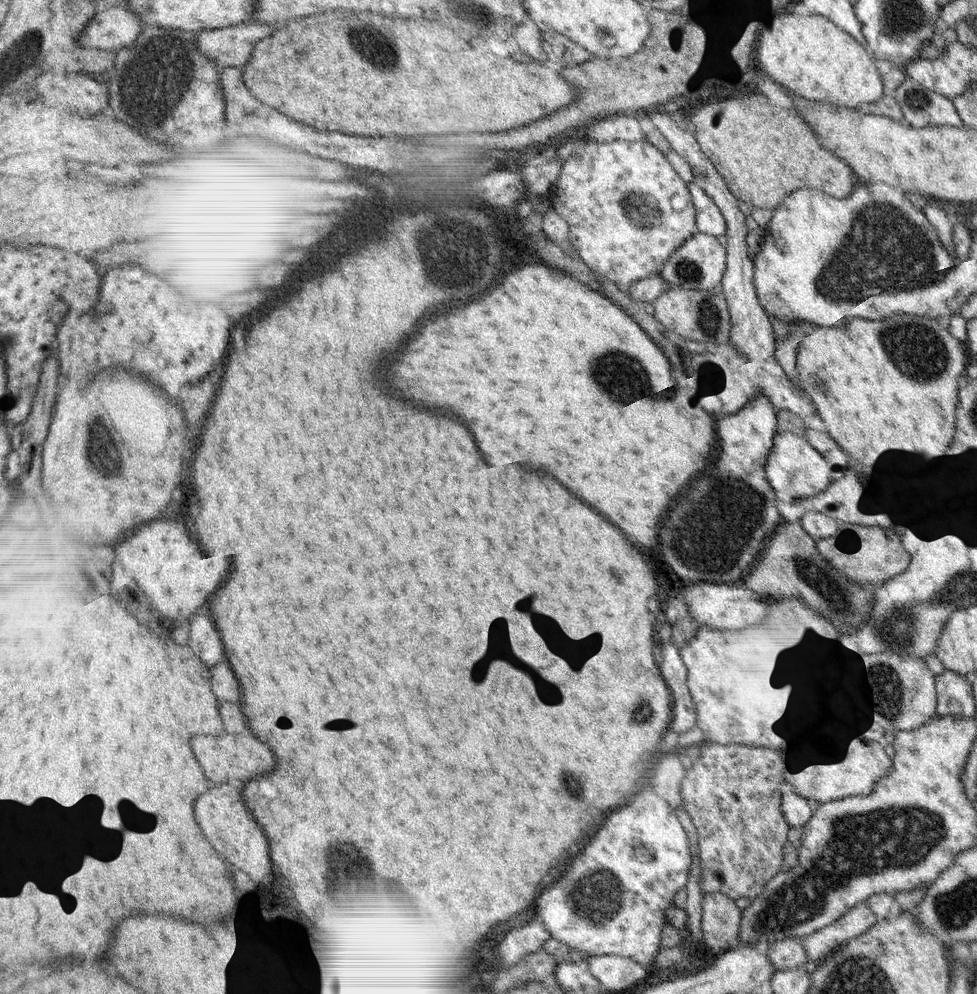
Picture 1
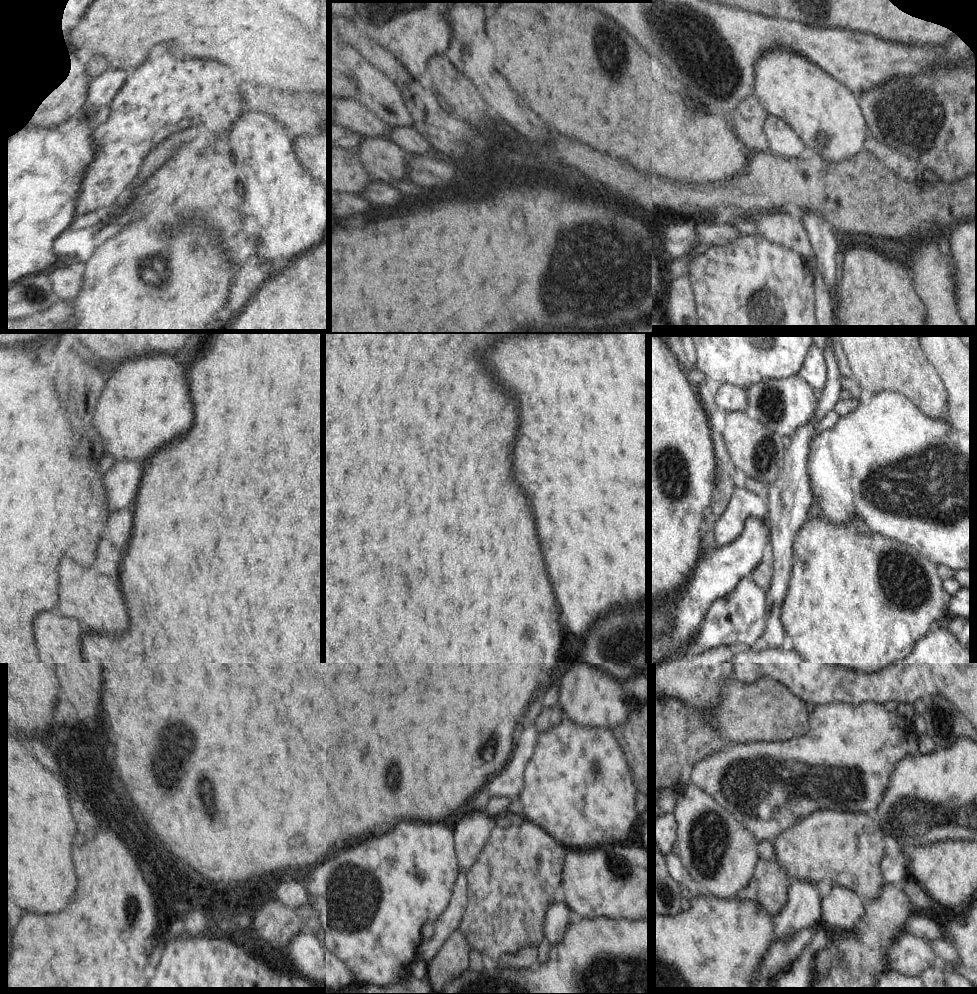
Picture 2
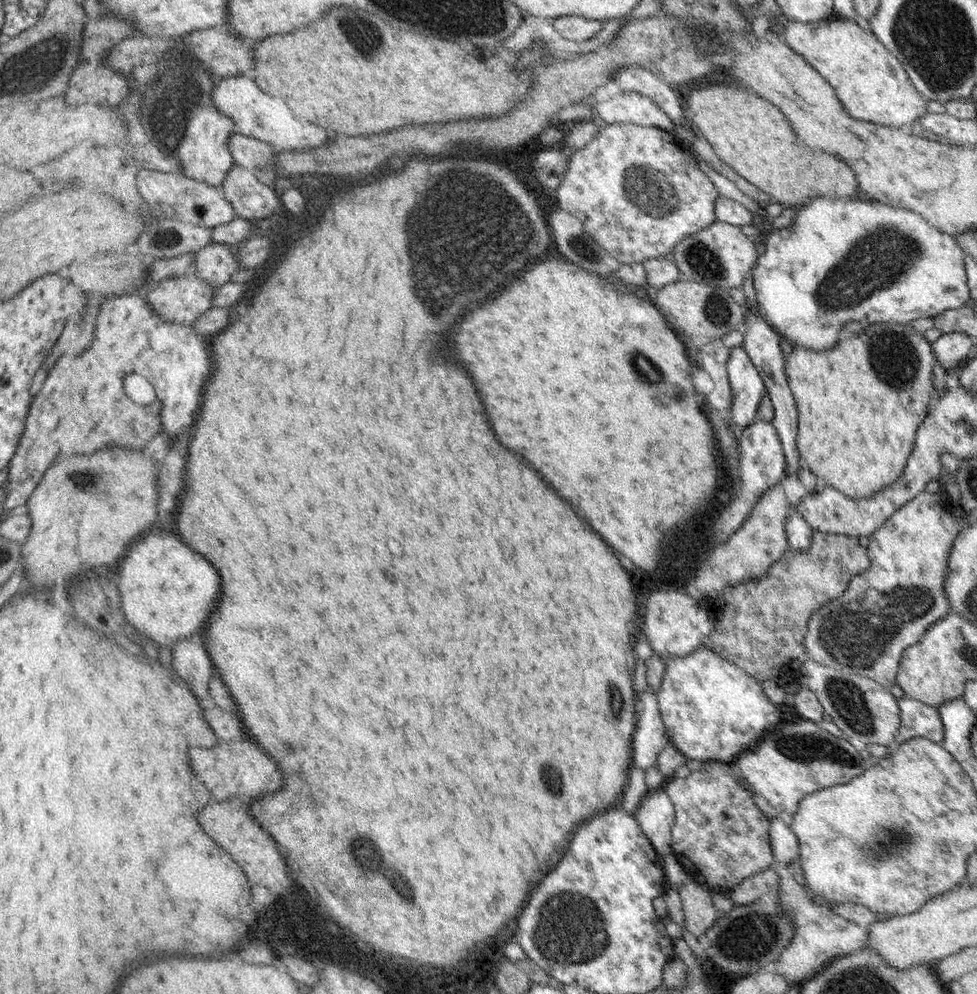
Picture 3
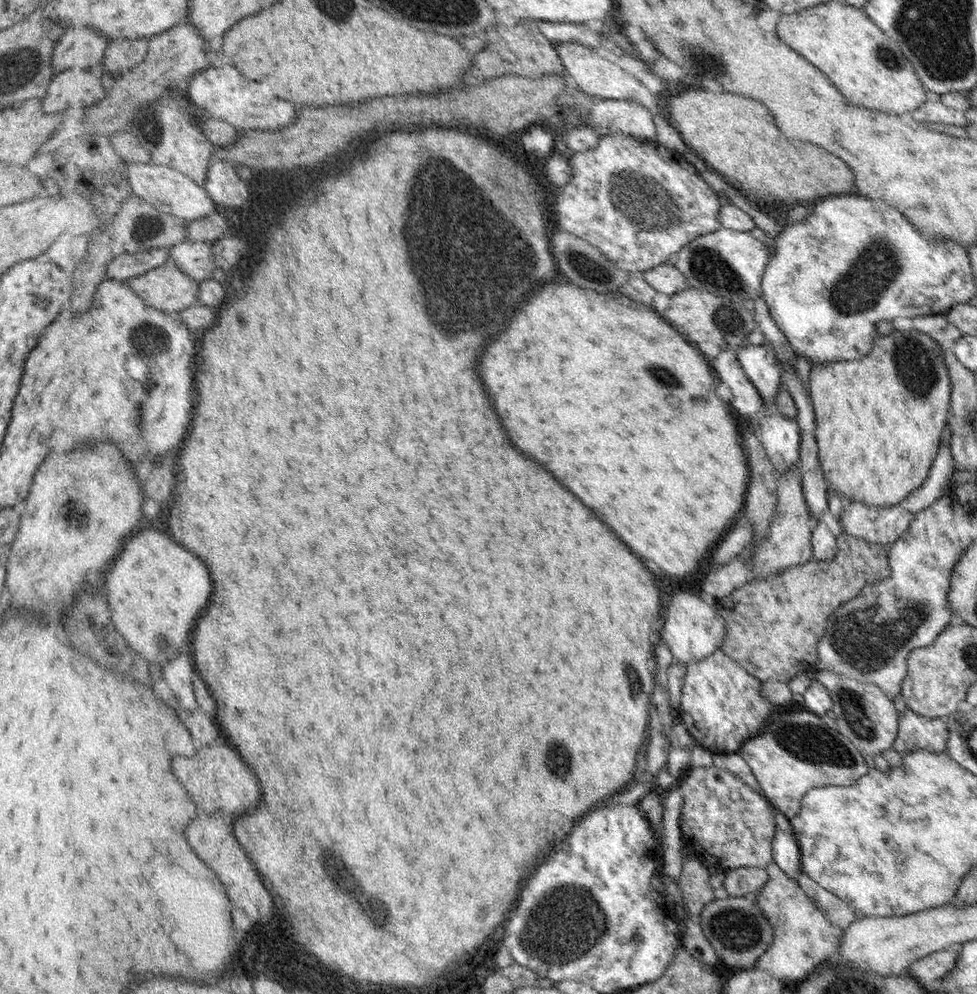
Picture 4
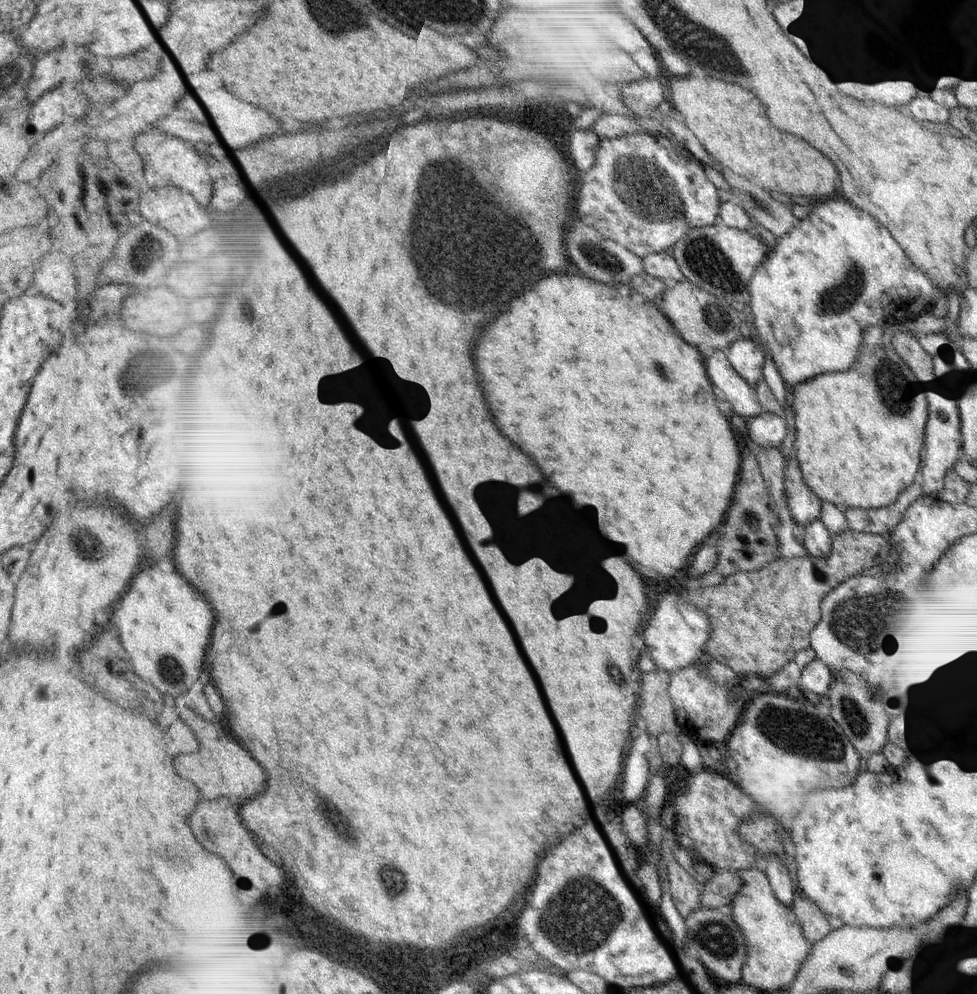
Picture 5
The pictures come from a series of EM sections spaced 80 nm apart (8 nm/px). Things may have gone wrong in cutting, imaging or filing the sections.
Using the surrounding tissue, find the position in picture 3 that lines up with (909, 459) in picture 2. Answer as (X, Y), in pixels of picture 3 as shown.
(855, 243)

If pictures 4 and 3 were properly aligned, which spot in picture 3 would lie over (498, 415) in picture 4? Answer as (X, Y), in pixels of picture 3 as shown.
(485, 393)

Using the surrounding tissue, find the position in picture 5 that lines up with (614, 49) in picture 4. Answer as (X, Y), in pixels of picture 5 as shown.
(625, 37)

